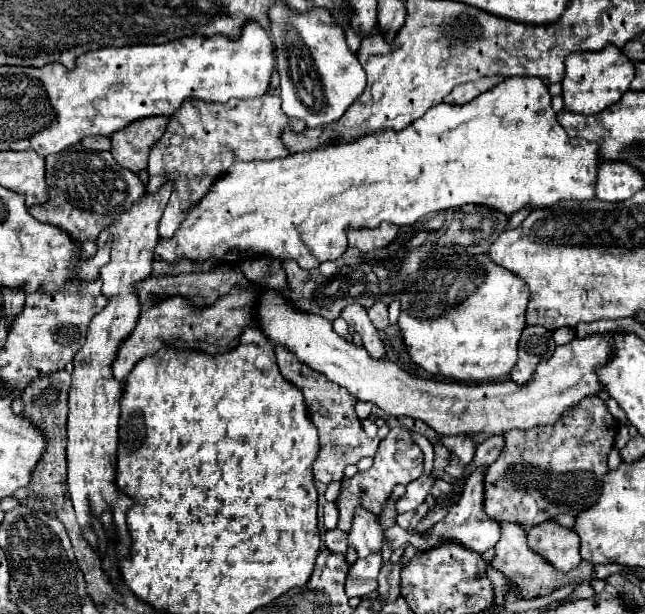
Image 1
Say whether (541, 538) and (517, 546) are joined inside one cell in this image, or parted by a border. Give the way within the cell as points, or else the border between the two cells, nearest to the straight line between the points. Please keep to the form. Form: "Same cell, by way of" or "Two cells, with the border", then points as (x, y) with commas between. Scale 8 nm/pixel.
Two cells, with the border (527, 529), (526, 540), (529, 542), (530, 548), (534, 549), (538, 556), (543, 556), (548, 561), (548, 564), (563, 572)

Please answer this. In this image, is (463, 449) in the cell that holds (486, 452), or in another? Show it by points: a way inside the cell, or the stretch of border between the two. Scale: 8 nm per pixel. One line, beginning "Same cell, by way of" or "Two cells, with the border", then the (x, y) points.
Two cells, with the border (469, 468), (471, 463), (473, 463), (473, 459), (475, 458), (477, 446)

